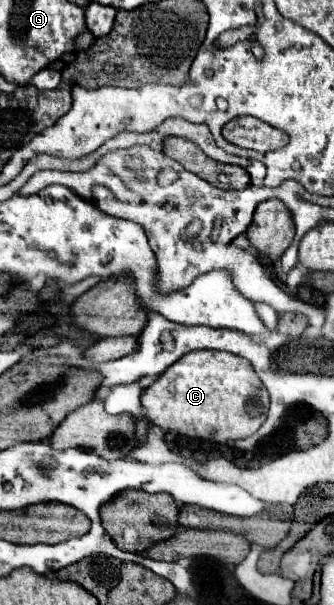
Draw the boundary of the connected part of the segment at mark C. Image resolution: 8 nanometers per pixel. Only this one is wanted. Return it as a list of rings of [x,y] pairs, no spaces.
[[[194,350],[188,352],[188,356],[182,356],[172,368],[166,368],[164,374],[160,374],[140,398],[144,406],[144,418],[148,418],[150,424],[156,424],[164,432],[178,432],[188,438],[200,438],[210,440],[218,444],[226,444],[228,440],[240,440],[252,436],[268,414],[268,392],[262,386],[260,378],[256,376],[252,364],[248,360],[220,350]]]

